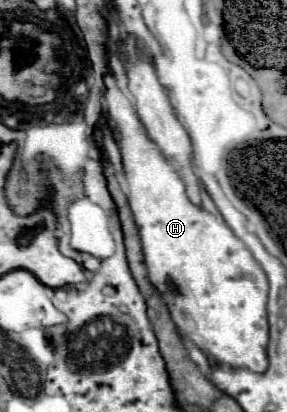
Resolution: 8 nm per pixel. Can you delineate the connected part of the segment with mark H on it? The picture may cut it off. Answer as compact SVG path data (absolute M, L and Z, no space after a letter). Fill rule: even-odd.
M110 73L104 77L106 83L106 113L116 121L120 131L120 149L122 165L128 181L128 203L142 239L144 263L148 269L150 283L158 289L164 303L168 305L170 317L176 323L176 329L182 339L188 339L196 345L206 357L214 363L228 365L230 369L248 369L256 375L266 373L268 369L268 281L260 265L254 261L244 243L232 233L232 229L220 221L216 215L192 205L186 197L186 187L178 177L174 165L158 153L156 145L144 135L138 117L134 115L128 99L116 85L116 77Z

